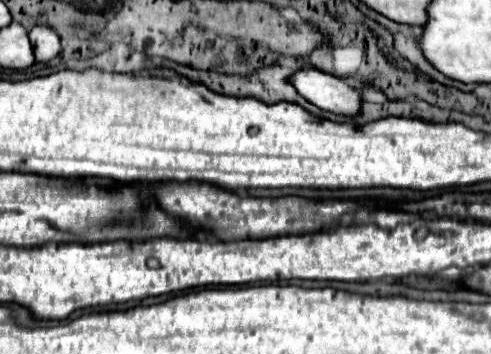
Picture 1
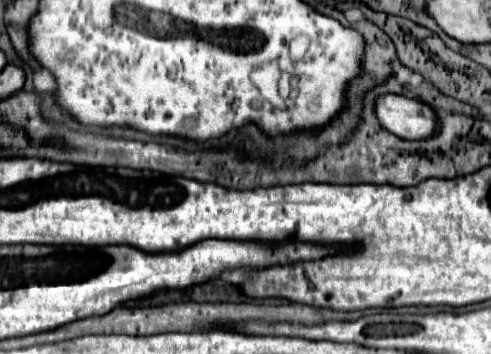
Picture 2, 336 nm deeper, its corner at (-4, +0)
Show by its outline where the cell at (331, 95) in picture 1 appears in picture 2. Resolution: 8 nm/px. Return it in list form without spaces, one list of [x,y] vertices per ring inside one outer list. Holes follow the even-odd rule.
[[[392,93],[376,99],[374,113],[378,123],[400,139],[424,139],[424,135],[432,135],[432,123],[436,121],[436,115],[428,105]]]

